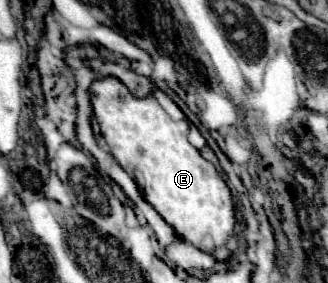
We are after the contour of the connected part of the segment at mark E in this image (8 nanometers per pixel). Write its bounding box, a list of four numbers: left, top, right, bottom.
[90,77,234,253]

